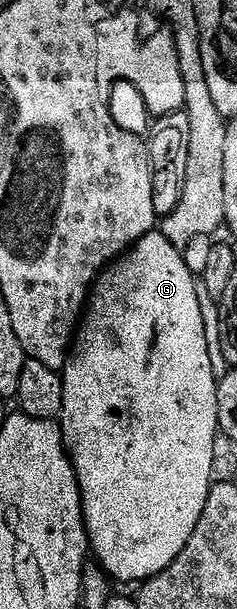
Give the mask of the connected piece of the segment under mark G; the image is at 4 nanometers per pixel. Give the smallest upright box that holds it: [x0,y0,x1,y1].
[61,230,219,585]

